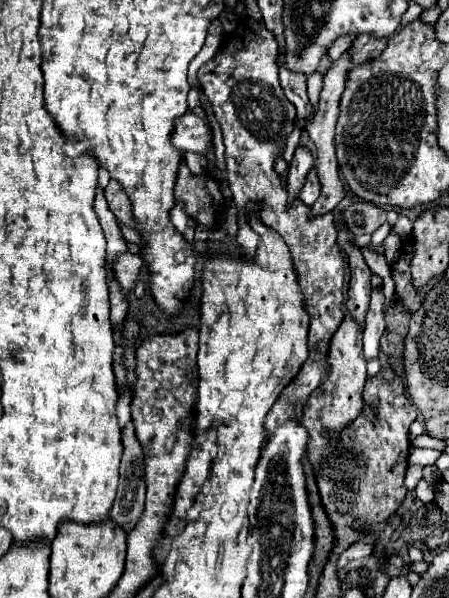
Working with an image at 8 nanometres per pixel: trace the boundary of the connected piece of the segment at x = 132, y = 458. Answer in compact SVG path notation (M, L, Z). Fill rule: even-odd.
M133 422L121 428L121 442L123 458L119 470L119 486L115 502L109 510L109 518L115 520L125 532L131 532L145 508L145 462Z

